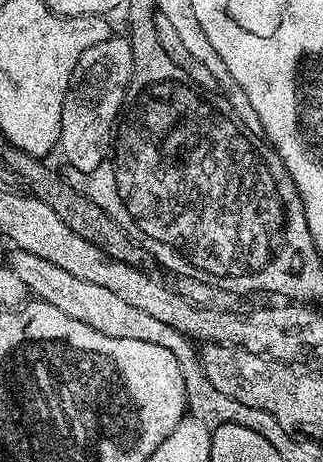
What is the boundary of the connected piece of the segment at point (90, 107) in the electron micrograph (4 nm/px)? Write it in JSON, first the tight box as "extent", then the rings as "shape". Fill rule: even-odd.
{"extent":[59,35,132,175],"shape":[[[113,35],[107,37],[102,43],[94,43],[90,51],[82,51],[82,59],[72,72],[72,78],[66,91],[66,99],[62,103],[62,127],[60,128],[59,152],[64,152],[64,157],[80,172],[87,175],[103,163],[108,155],[112,130],[116,127],[116,119],[120,116],[124,107],[124,96],[128,90],[128,84],[132,78],[132,44],[127,36]]]}

